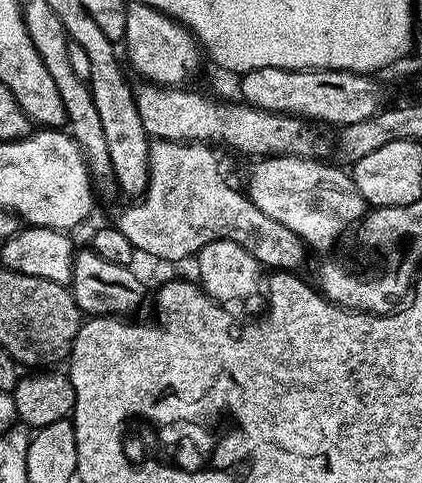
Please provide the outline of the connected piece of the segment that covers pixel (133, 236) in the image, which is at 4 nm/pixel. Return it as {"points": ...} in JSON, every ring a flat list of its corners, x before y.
{"points":[[162,138,155,139,150,148,150,180,148,181,148,189,144,191,139,200,133,201,132,206,128,206,120,214,118,225,122,236,126,236,126,240,130,240,130,244,141,255,149,254,152,258,161,258,164,262,180,262,183,258,191,259,193,256,199,254,206,244,211,242,233,242,242,248,246,248,246,252,250,252,250,256,254,256,254,260,260,262,261,267,267,268,269,271,275,272,278,270,287,270,289,272,299,271,300,265,304,262,304,250,306,251,306,244,294,232,290,232,290,228,286,228,286,224,278,224,278,220,270,220,270,216,266,216,266,212,262,212,262,208,258,208,248,197,247,193,235,190,230,183,224,179,224,174,220,171,220,162,215,158,213,147,208,144,201,144,198,142,171,142]]}

